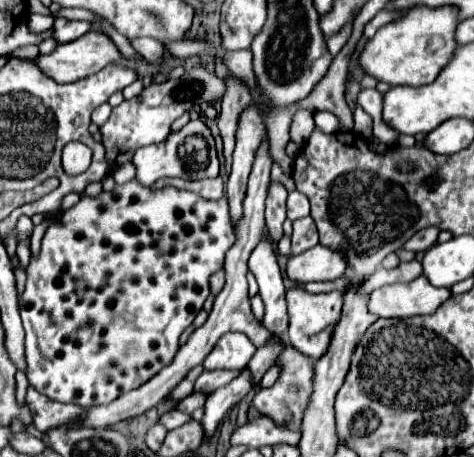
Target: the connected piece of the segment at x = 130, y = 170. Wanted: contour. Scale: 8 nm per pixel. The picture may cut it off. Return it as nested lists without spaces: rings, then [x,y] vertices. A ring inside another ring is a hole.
[[[126,163],[126,165],[118,167],[118,169],[112,173],[112,177],[114,177],[116,183],[126,183],[126,181],[130,181],[130,179],[136,177],[136,169],[134,169],[132,163]]]

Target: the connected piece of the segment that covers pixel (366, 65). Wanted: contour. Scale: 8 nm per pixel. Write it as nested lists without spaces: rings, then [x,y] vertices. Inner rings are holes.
[[[412,7],[398,21],[390,21],[376,31],[372,39],[366,41],[364,49],[358,55],[358,67],[364,75],[372,75],[374,79],[388,85],[412,85],[420,87],[424,83],[432,83],[440,73],[440,67],[448,63],[452,51],[456,51],[454,29],[458,25],[454,7]]]

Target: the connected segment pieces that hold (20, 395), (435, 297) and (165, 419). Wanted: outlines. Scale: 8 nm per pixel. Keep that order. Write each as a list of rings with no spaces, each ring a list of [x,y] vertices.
[[[17,370],[15,378],[16,378],[16,399],[18,403],[23,403],[25,401],[26,392],[29,387],[29,382],[25,374],[20,370]]]
[[[420,275],[412,283],[396,283],[386,285],[370,293],[372,313],[378,317],[416,317],[416,315],[432,315],[444,301],[450,299],[450,289],[438,289],[430,285],[430,281]]]
[[[168,409],[158,421],[167,430],[173,430],[180,427],[180,425],[184,425],[188,419],[190,419],[190,415],[180,413],[180,411],[176,411],[176,409]]]

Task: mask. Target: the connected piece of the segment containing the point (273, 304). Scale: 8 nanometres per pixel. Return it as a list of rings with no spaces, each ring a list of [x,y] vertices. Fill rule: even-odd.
[[[266,231],[262,233],[260,243],[254,247],[254,251],[248,259],[248,269],[254,273],[254,277],[260,285],[260,297],[262,297],[264,309],[266,309],[262,325],[272,333],[280,331],[284,335],[288,329],[286,287],[282,283],[282,273],[276,263],[274,245],[268,241]]]

